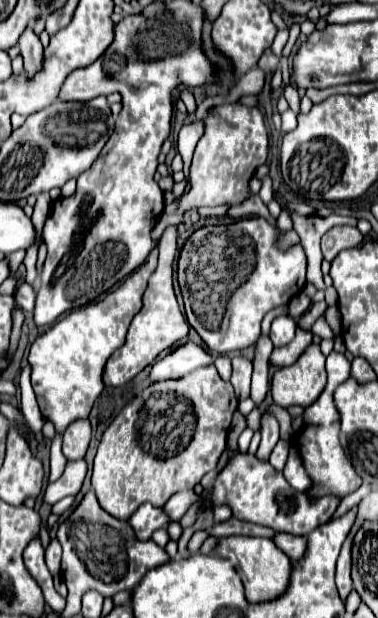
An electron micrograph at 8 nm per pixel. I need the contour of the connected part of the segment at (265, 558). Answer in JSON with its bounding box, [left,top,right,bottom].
[214,536,290,602]

